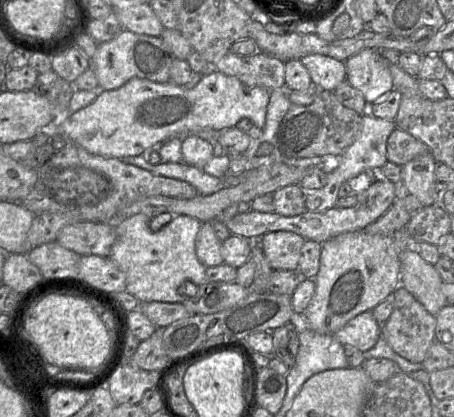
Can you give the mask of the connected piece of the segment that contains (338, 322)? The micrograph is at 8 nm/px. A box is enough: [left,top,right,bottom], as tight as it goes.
[297,231,400,334]

